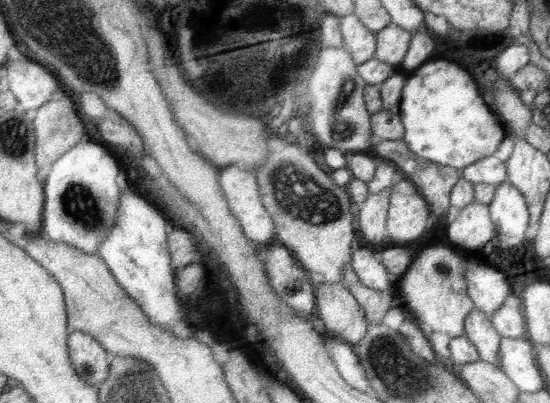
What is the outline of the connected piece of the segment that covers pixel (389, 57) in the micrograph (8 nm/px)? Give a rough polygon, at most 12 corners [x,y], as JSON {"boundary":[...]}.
{"boundary":[[389,23],[375,33],[373,59],[399,65],[411,33]]}

